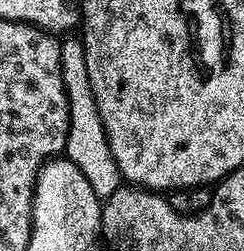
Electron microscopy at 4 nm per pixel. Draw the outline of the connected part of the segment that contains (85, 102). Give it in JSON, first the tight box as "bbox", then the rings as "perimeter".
{"bbox":[60,36,123,200],"perimeter":[[[70,36],[61,43],[60,64],[62,80],[68,96],[68,140],[66,141],[65,157],[70,159],[80,172],[84,172],[84,180],[92,184],[92,192],[100,200],[105,200],[123,185],[122,173],[116,168],[116,160],[112,156],[112,148],[108,144],[108,136],[104,132],[104,124],[100,120],[100,112],[96,108],[96,96],[92,92],[92,80],[88,80],[88,60],[84,56],[81,37]]]}

